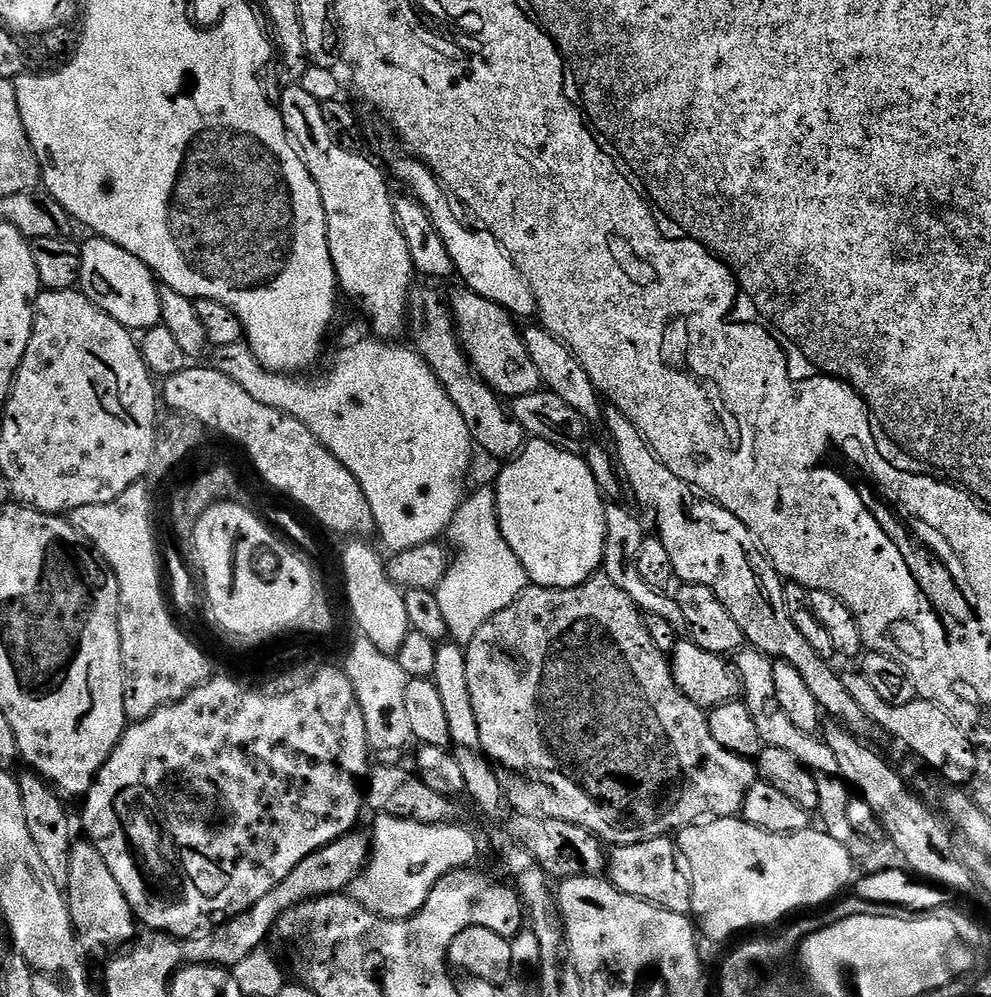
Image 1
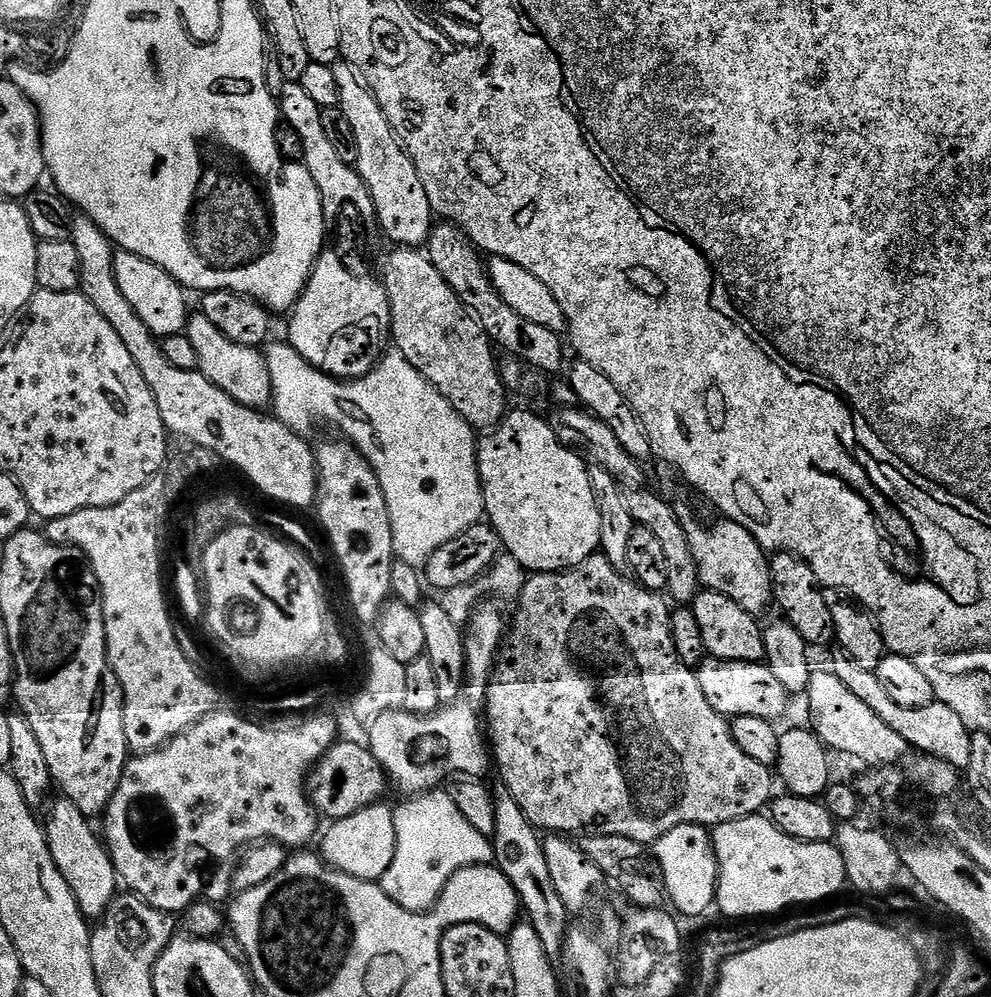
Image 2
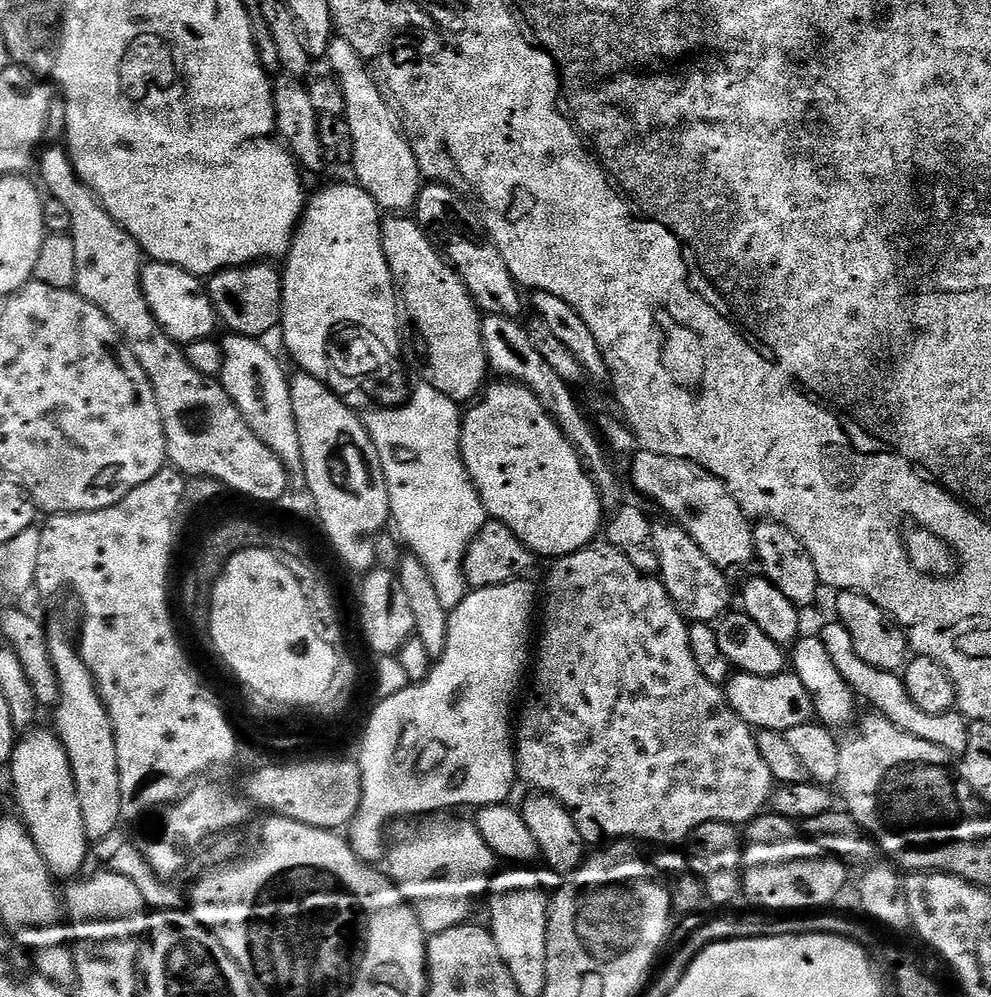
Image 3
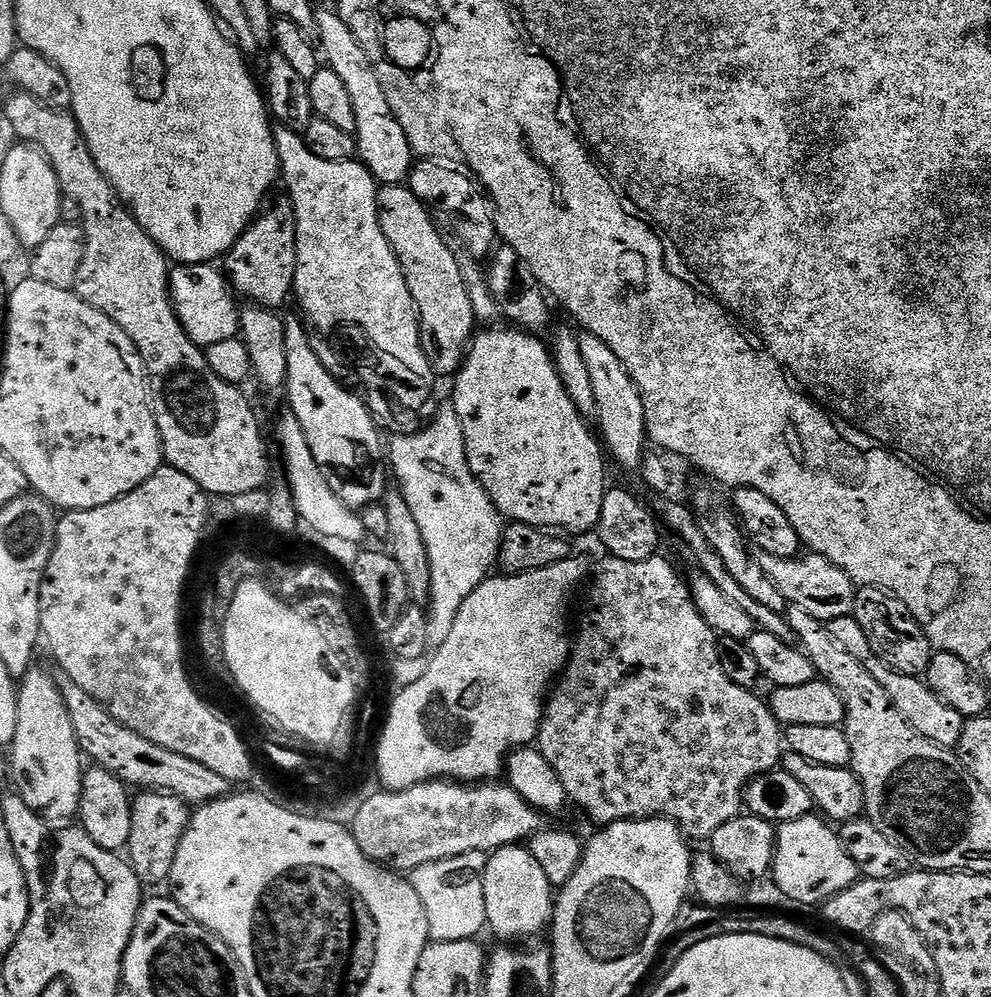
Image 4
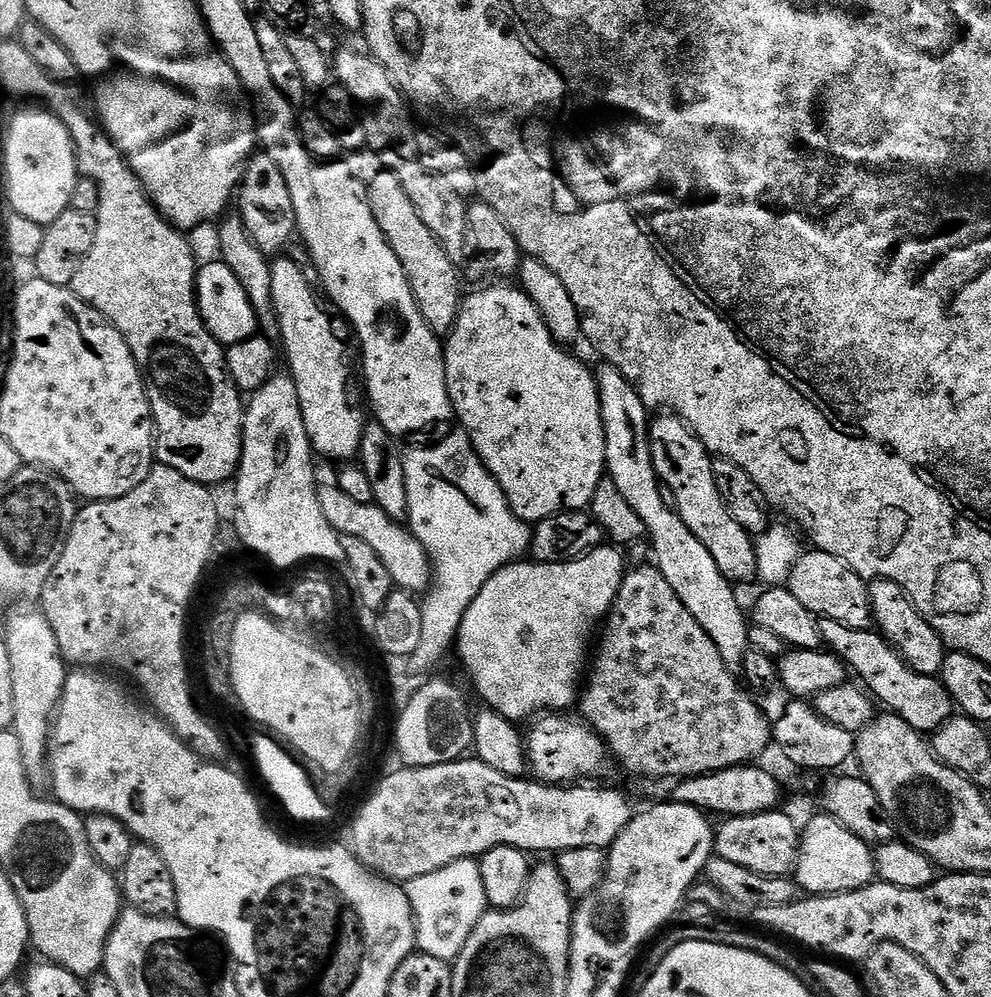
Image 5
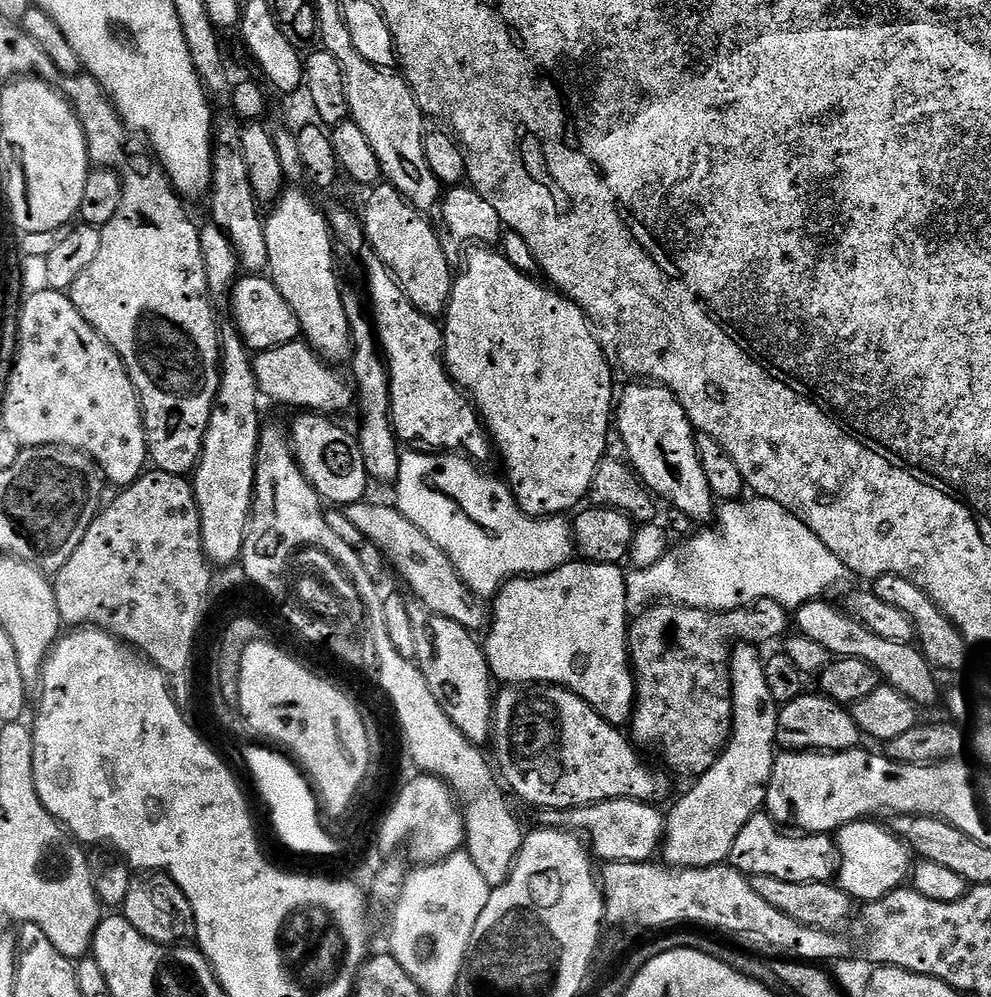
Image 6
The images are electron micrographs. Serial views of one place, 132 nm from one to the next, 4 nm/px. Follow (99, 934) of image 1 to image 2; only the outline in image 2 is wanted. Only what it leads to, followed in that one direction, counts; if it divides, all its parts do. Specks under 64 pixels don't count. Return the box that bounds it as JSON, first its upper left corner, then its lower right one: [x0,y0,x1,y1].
[46,798,118,918]

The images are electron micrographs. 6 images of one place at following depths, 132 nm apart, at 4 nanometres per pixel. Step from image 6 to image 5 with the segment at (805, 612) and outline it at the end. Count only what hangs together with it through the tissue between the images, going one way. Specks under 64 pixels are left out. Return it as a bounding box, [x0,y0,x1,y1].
[819,620,954,734]

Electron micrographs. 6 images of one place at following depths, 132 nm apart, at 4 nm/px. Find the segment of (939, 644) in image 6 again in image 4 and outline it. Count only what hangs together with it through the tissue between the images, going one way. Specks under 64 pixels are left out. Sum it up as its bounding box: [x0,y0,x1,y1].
[852,586,933,677]

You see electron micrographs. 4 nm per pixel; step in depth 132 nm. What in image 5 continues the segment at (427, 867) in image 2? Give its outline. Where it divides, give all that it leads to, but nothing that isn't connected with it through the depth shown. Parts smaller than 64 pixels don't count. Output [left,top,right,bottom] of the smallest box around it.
[406,859,489,961]

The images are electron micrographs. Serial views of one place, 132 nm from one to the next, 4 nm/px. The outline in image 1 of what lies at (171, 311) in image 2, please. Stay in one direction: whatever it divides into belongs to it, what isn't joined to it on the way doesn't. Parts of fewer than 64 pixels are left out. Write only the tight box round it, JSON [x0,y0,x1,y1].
[79,239,162,330]

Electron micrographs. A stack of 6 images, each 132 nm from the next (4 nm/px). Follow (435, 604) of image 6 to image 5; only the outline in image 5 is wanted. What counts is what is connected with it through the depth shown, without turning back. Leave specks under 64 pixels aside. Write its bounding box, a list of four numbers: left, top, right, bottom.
[318,486,434,594]

